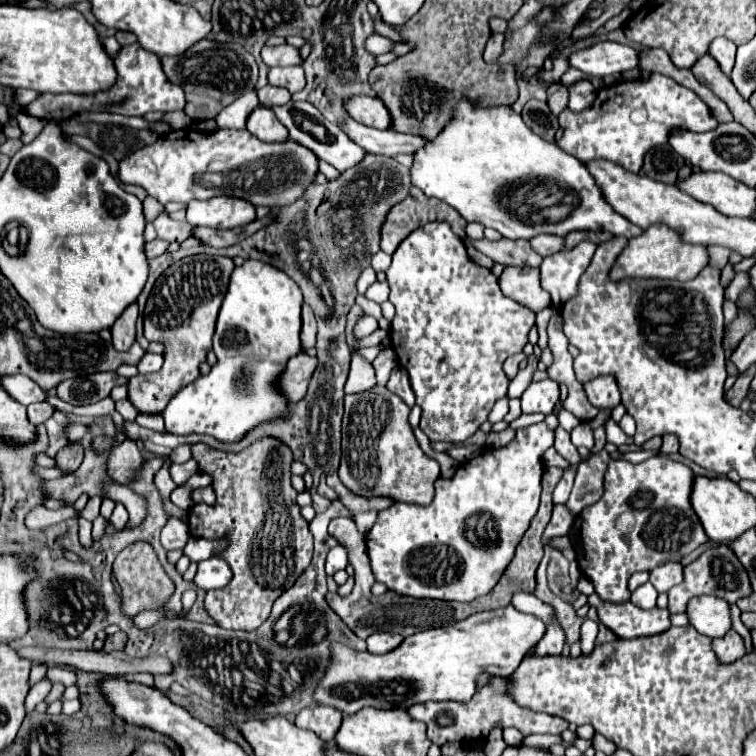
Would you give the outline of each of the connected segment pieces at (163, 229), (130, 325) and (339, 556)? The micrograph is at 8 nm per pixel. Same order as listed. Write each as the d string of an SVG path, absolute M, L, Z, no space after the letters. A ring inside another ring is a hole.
M161 213L155 221L153 221L153 225L155 225L155 231L157 231L157 237L159 239L165 239L165 241L169 241L169 243L181 243L181 241L185 241L191 233L191 227L189 227L189 223L187 221L171 221L169 217L167 217L167 213Z
M131 303L111 327L113 347L117 351L127 351L135 341L135 321L137 321L137 303Z
M335 545L329 555L327 555L327 563L325 563L325 571L327 575L333 575L339 569L345 569L349 563L349 553L343 545Z

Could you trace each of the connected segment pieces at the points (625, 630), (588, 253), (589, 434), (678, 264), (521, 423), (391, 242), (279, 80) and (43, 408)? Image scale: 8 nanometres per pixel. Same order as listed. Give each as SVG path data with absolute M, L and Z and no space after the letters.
M596 593L588 597L589 605L597 607L599 619L619 637L641 637L649 633L663 633L669 629L669 611L667 609L641 609L627 601L627 605L603 605Z
M589 241L579 243L571 251L559 251L549 255L541 263L541 285L549 291L553 305L561 307L565 301L573 299L579 291L579 277L589 267L589 261L597 245Z
M581 423L581 425L577 425L573 431L571 431L571 439L573 439L573 443L577 445L577 447L587 447L587 449L591 449L593 447L593 429L587 425L587 423Z
M651 225L639 237L633 237L633 239L627 241L625 249L615 259L615 265L609 273L609 279L611 281L623 281L623 279L629 279L629 277L639 277L639 279L689 281L705 265L707 265L707 249L705 247L681 243L677 231L663 227L663 225Z
M521 413L515 421L511 421L509 425L511 425L511 429L521 429L521 427L527 427L527 425L531 425L531 423L539 423L539 421L543 421L545 417L539 413L539 415L535 415L535 413L531 413L531 415L527 415L527 413Z
M411 187L409 197L399 205L395 205L395 209L391 209L391 215L387 217L387 225L383 227L381 233L381 249L391 255L393 249L415 227L423 227L429 221L445 221L449 223L455 235L459 235L461 239L465 237L467 221L459 217L457 211L453 211L447 203L441 203L437 199L427 199L427 195L421 189Z
M295 65L295 67L273 67L269 71L269 83L285 87L291 93L297 93L297 91L301 91L305 87L303 67L301 65Z
M31 403L27 407L27 415L33 425L43 425L47 419L51 419L53 407L49 403Z

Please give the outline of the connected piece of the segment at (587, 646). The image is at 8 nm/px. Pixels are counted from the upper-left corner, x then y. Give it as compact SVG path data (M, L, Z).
M585 619L581 625L581 641L583 641L583 653L591 653L597 637L597 623L591 619Z

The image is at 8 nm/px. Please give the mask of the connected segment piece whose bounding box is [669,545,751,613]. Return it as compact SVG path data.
M725 545L705 551L703 555L699 555L693 563L689 563L685 567L683 583L669 589L669 611L671 613L681 613L681 611L685 611L685 605L691 597L705 595L705 593L713 593L713 595L725 599L727 603L735 603L737 599L747 597L751 593L751 585L749 585L749 577L745 573L745 569L739 565L739 561L731 553L731 549L727 549Z

